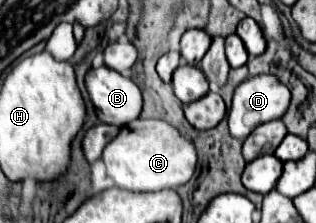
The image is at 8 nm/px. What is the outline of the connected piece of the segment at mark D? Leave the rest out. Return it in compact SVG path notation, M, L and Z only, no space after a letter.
M255 76L255 78L243 80L235 90L233 104L231 104L231 110L227 116L229 134L233 138L245 140L255 130L255 126L281 118L285 114L285 108L289 106L289 100L291 100L289 88L285 88L285 84L281 84L275 76Z

